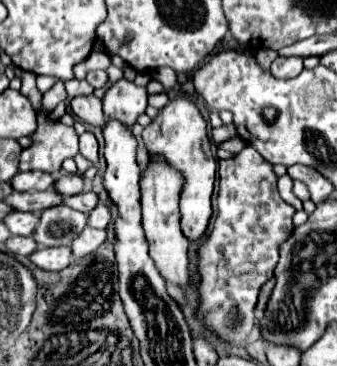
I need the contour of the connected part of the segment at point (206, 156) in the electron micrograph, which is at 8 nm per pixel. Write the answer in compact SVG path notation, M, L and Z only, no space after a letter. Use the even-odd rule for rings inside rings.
M177 96L159 110L147 128L143 128L143 142L149 154L163 154L171 166L185 174L185 188L181 192L181 230L189 240L197 240L207 230L212 216L212 194L217 174L217 161L213 158L203 114L193 100Z

